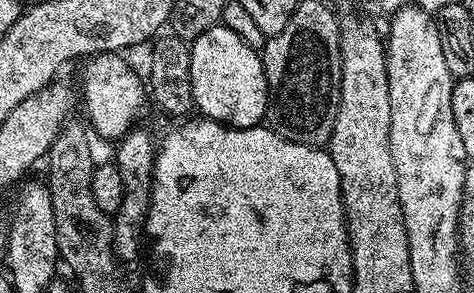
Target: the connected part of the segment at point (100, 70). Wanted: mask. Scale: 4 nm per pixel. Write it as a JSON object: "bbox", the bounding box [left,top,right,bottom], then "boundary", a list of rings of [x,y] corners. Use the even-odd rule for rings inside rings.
{"bbox":[82,53,146,141],"boundary":[[[101,53],[93,55],[84,67],[84,95],[82,91],[82,107],[88,110],[87,122],[91,130],[105,139],[119,141],[126,132],[131,131],[140,110],[146,103],[146,87],[134,72],[128,68],[128,63],[116,53]]]}

